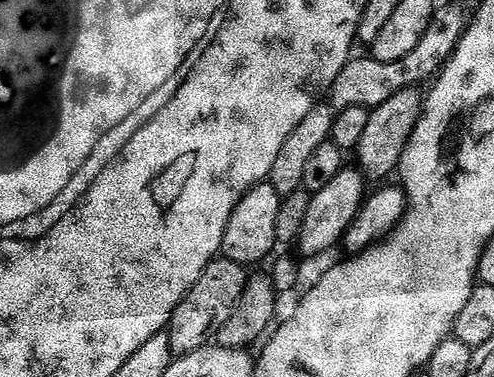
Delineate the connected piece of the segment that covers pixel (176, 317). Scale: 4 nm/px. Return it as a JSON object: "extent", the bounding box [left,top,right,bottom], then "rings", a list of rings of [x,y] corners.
{"extent":[166,260,250,356],"rings":[[[217,260],[204,271],[194,288],[178,304],[166,327],[173,355],[183,356],[203,350],[215,339],[216,333],[236,314],[238,304],[246,292],[250,274],[247,269],[227,260]]]}

